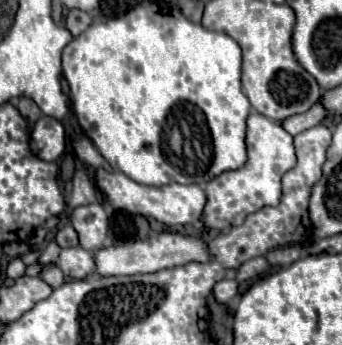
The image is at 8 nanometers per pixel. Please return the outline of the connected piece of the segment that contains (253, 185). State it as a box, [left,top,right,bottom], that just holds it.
[204,111,296,231]

